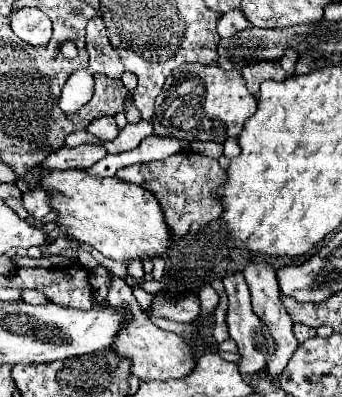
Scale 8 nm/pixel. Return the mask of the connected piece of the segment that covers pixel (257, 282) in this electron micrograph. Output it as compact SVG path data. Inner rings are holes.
M249 263L245 267L245 271L243 271L243 277L245 277L245 281L249 285L249 291L251 291L253 311L269 327L269 333L271 333L271 337L275 341L275 353L269 355L269 359L265 363L265 369L273 379L277 379L283 373L283 369L285 369L287 361L291 359L293 351L297 349L297 339L293 335L293 321L291 321L291 317L287 315L287 311L285 311L285 307L281 303L281 293L279 293L279 285L277 285L273 267L269 267L267 263Z

